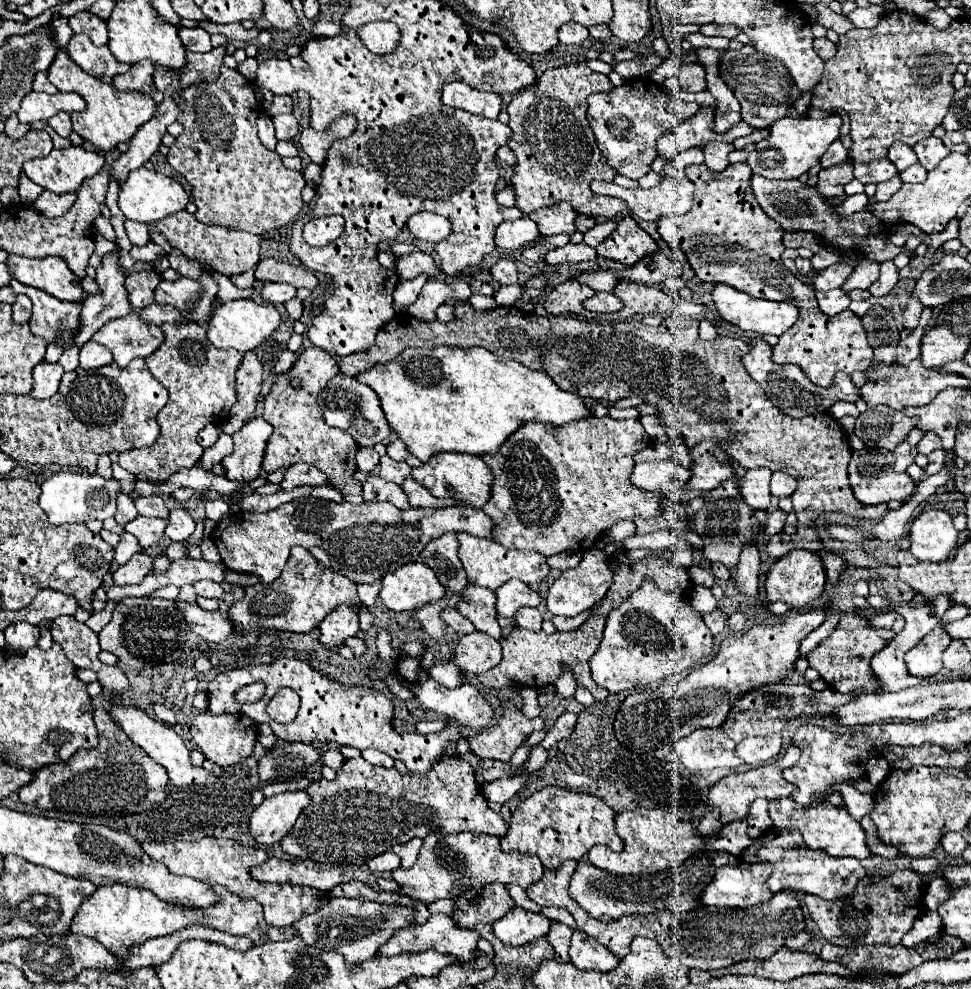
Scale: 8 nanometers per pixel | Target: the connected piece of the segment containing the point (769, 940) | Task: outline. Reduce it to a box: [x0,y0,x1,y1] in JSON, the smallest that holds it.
[527,860,805,970]

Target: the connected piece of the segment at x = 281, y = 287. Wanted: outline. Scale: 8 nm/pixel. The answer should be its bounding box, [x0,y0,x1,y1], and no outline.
[261,282,295,304]

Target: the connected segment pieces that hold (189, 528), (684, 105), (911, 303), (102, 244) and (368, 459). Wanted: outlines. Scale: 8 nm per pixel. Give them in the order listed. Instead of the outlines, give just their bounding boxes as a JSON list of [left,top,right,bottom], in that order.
[[165,508,195,542],[587,78,699,180],[903,294,923,330],[95,234,115,256],[357,448,379,472]]

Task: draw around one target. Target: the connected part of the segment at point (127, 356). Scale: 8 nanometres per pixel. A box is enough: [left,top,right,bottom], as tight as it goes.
[93,310,165,368]

